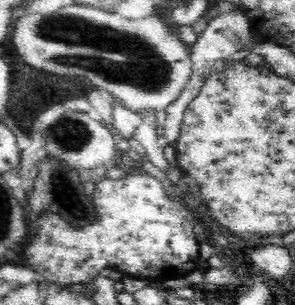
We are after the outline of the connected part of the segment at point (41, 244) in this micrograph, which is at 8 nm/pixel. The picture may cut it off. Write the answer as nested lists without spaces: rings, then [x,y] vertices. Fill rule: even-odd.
[[[141,170],[119,180],[96,182],[91,202],[96,220],[89,226],[72,226],[51,211],[37,220],[38,232],[28,236],[19,251],[42,280],[63,287],[91,283],[103,268],[111,267],[147,281],[165,281],[186,276],[199,266],[200,239],[193,233],[197,215],[177,199],[171,201],[161,182],[149,173]]]

